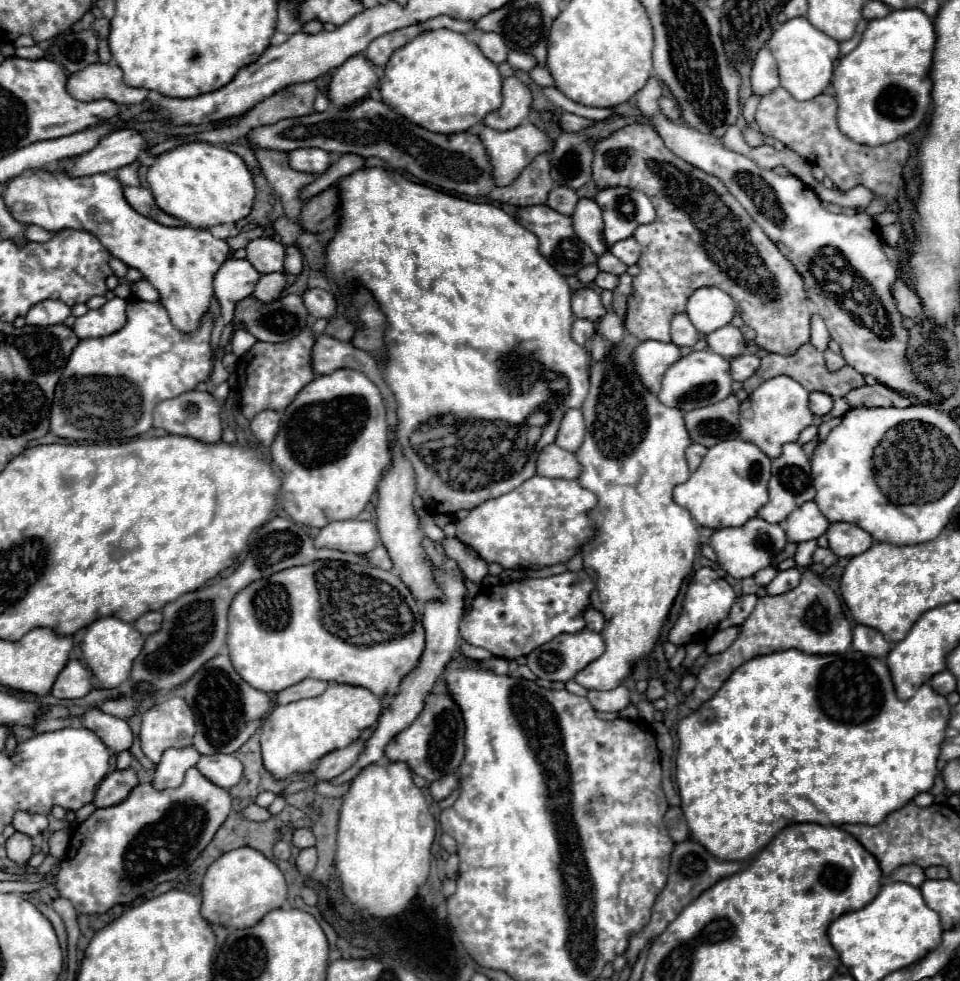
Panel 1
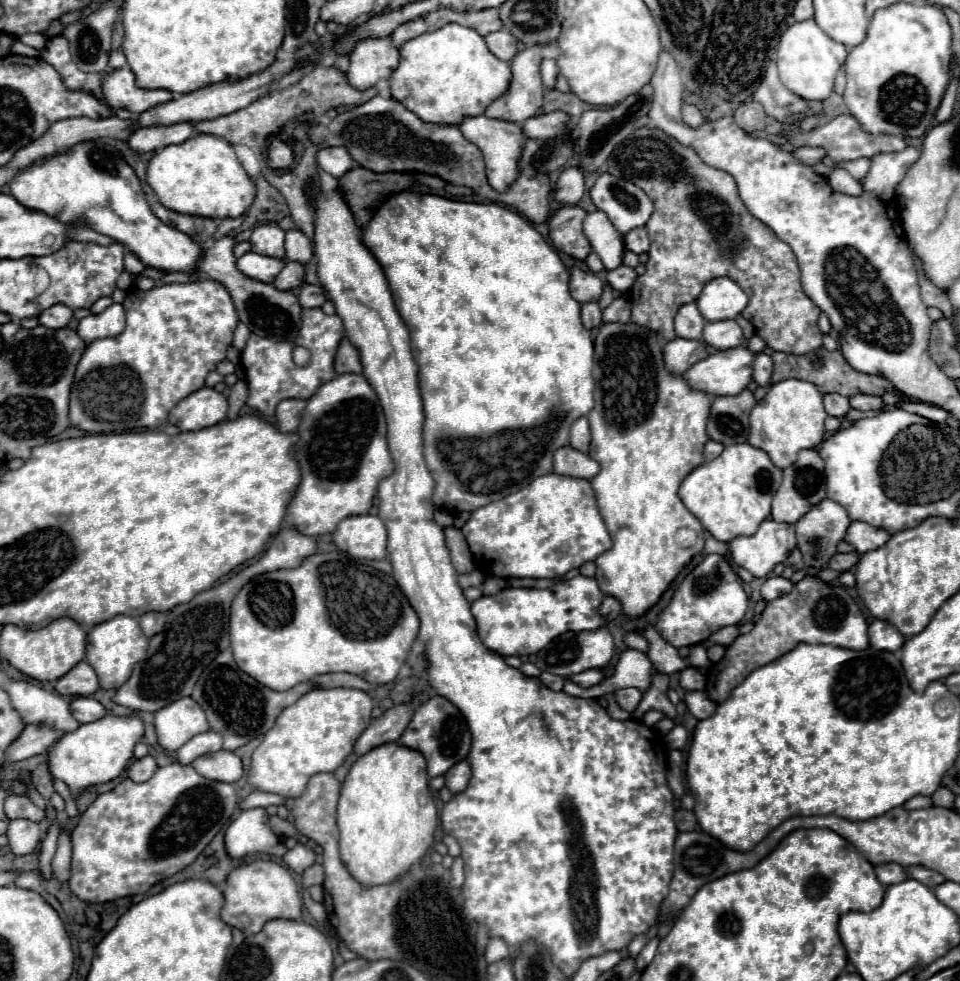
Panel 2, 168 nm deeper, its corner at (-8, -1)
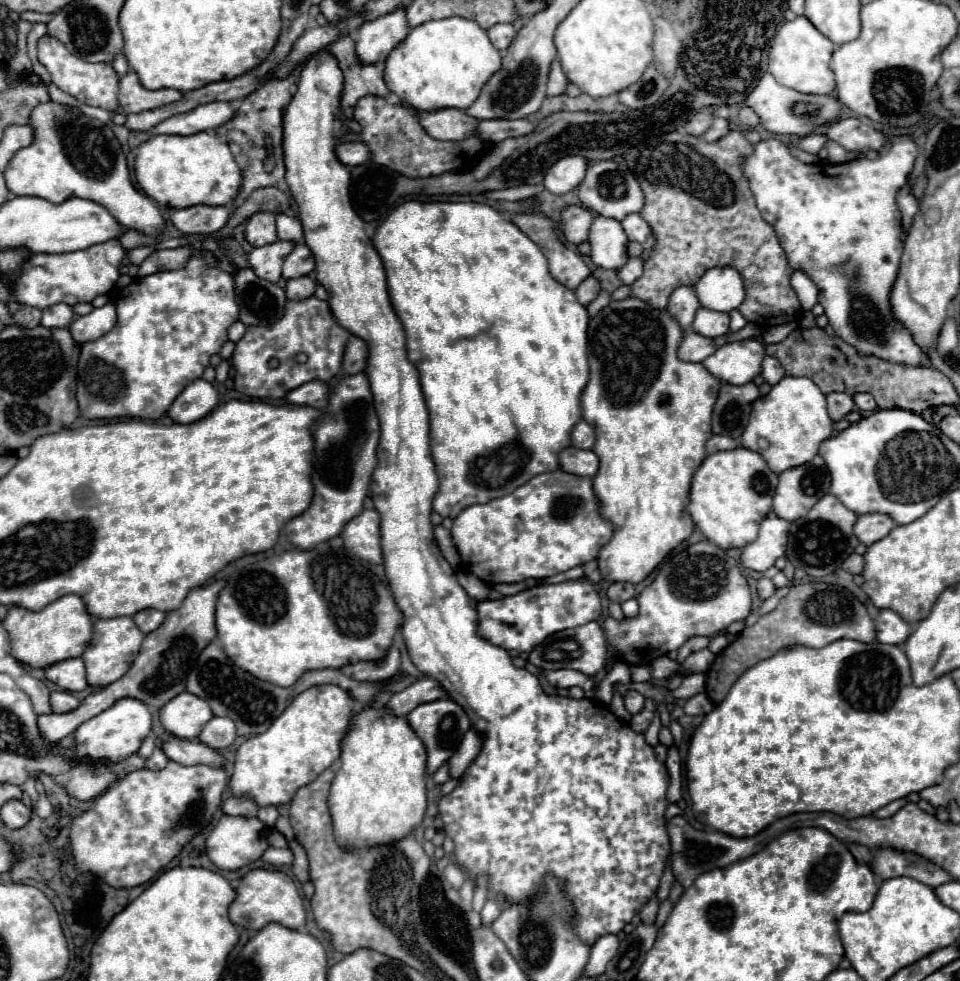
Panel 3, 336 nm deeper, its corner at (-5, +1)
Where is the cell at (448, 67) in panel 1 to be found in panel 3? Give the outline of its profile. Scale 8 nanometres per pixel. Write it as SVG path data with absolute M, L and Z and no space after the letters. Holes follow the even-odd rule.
M453 16L415 26L407 38L389 52L385 60L385 82L401 102L415 110L465 110L477 100L483 84L499 70L499 64L501 54L489 42L487 32L473 20Z

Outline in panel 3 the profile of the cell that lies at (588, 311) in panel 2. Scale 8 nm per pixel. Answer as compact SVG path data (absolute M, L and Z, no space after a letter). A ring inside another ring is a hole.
M587 276L587 278L577 286L575 294L577 294L577 300L579 300L583 306L587 306L587 304L599 294L599 290L601 290L599 282L597 282L593 276Z

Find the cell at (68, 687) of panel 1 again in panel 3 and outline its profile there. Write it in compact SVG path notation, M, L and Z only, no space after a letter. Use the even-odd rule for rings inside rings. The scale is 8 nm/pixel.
M69 658L69 660L55 662L45 668L45 676L47 680L55 682L61 690L67 690L67 692L81 692L87 688L85 664L81 658Z

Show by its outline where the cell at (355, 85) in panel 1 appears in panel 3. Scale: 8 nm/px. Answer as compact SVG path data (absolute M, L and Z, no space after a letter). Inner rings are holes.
M395 8L395 12L387 12L375 20L365 20L355 34L357 56L365 64L383 62L387 54L409 34L409 30L405 8Z

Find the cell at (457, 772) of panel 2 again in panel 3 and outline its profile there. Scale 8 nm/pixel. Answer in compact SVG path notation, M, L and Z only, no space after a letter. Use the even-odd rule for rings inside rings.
M469 728L467 736L463 736L463 742L457 748L455 756L451 756L451 760L449 760L451 778L461 778L463 776L463 772L469 768L469 764L479 754L481 746L483 746L483 736L475 728Z

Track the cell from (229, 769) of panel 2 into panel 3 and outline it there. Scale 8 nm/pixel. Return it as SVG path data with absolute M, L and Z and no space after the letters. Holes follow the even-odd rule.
M169 738L163 742L163 752L185 766L193 764L209 764L209 766L223 766L223 758L209 746L197 740L183 740L183 738Z

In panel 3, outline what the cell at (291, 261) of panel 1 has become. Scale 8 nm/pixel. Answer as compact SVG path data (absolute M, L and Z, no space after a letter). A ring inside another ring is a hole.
M277 214L277 236L279 240L291 240L301 242L303 240L303 228L297 218L287 214Z

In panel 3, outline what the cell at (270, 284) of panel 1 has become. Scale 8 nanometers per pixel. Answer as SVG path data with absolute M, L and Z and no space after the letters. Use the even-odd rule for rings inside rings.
M299 242L283 262L283 278L285 280L299 278L299 276L309 274L313 268L315 268L315 258L311 250L303 242Z

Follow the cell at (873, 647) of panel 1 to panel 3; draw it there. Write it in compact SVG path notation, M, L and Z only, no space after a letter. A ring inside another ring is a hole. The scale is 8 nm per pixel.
M891 610L879 612L879 616L875 620L875 628L877 628L877 640L881 644L897 644L899 646L911 634L911 624L907 624L897 612L891 612Z

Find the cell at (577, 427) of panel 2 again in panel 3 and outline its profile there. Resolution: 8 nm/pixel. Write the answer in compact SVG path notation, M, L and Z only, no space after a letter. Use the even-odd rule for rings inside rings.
M581 420L581 422L573 428L573 432L571 432L571 440L573 440L573 446L575 446L575 448L589 450L589 448L593 448L593 444L595 444L595 432L593 432L593 428L591 428L585 420Z

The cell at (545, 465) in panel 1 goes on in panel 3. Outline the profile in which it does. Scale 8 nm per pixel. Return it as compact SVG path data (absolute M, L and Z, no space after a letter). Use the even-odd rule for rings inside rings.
M569 446L559 454L559 460L561 460L561 468L575 476L593 478L599 470L599 458L593 450L579 450L575 446Z

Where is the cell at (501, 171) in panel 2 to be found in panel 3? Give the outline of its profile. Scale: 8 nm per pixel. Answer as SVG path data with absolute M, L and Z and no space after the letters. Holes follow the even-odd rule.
M441 108L433 112L417 112L423 130L437 140L465 140L475 132L479 120L457 108Z

